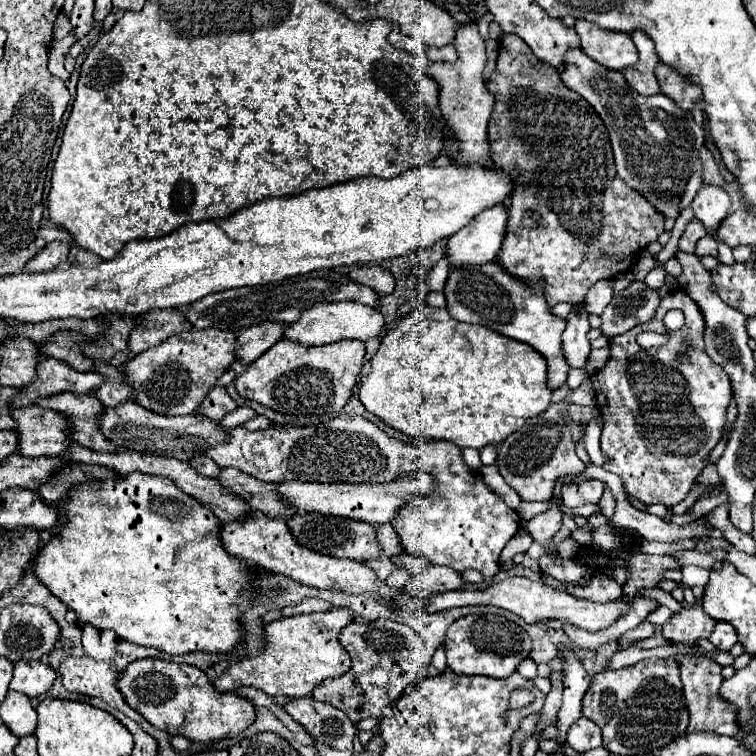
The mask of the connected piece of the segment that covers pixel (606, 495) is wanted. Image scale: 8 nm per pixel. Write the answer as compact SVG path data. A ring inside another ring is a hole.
M606 486L598 505L601 507L602 514L611 519L616 506L616 500L611 491Z

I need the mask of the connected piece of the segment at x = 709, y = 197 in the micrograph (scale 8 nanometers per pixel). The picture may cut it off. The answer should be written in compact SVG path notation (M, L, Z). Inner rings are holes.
M702 185L692 201L694 217L704 223L708 233L714 233L720 221L728 215L730 197L722 187L716 185Z

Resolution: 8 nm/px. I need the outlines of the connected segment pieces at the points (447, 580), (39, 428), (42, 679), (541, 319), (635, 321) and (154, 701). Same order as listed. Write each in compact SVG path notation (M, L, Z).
M428 565L428 569L422 575L416 575L410 579L406 589L408 593L412 593L412 597L424 597L424 593L460 589L464 583L466 581L458 571L450 567L440 567L440 565Z
M30 405L24 409L14 409L12 417L16 419L16 431L20 433L18 453L26 457L60 455L74 443L68 429L70 419L58 411L52 413L52 409Z
M18 661L14 663L14 679L10 683L12 691L24 693L30 699L42 699L56 681L56 671L42 661Z
M490 261L478 267L452 267L446 279L446 301L448 311L454 319L466 323L480 323L492 331L498 331L506 337L518 339L532 345L548 361L548 387L560 387L568 377L568 363L562 353L562 331L564 319L556 317L544 297L544 281L524 283L522 279L510 275L498 261Z
M632 281L626 289L616 291L612 295L612 301L606 305L606 309L602 313L602 333L606 337L616 337L616 335L626 333L628 329L632 329L644 321L650 321L656 315L660 301L662 301L662 297L660 297L658 289L648 287L644 281Z
M140 659L120 673L120 691L132 709L136 709L150 725L164 729L170 735L184 735L198 743L216 743L234 739L244 733L256 719L256 709L250 699L236 693L220 693L208 681L206 673L192 665L180 665L164 659Z

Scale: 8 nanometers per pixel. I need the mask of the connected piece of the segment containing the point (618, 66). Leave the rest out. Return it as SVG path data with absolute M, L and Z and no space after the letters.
M586 19L576 21L576 33L580 35L582 51L608 69L624 71L638 61L638 51L626 33L600 31L598 25L592 25Z

